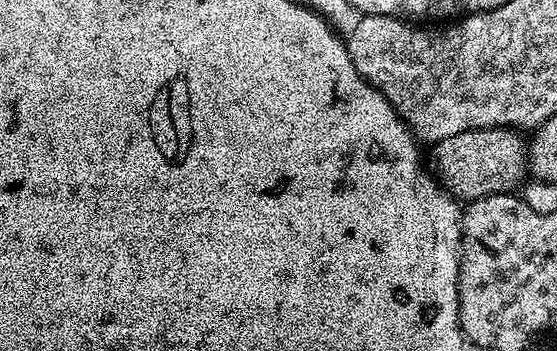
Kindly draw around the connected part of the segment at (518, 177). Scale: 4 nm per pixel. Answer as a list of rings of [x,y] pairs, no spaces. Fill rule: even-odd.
[[[487,127],[454,133],[454,137],[442,137],[432,151],[440,186],[460,201],[513,194],[526,179],[528,145],[525,136],[520,135],[523,134],[519,130],[510,127]]]

